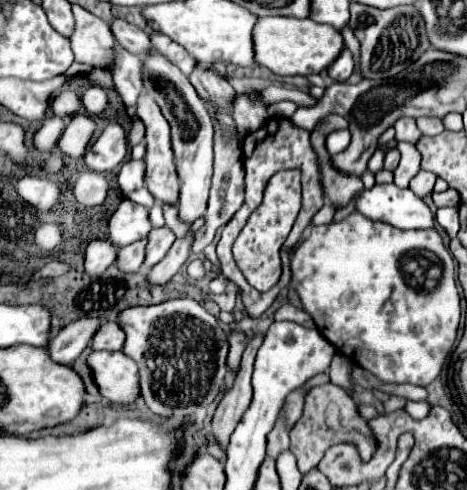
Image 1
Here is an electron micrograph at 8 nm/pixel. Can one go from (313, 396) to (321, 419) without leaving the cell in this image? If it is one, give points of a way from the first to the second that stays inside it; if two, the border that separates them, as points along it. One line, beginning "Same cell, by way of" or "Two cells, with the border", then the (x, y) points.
Same cell, by way of (322, 404)

